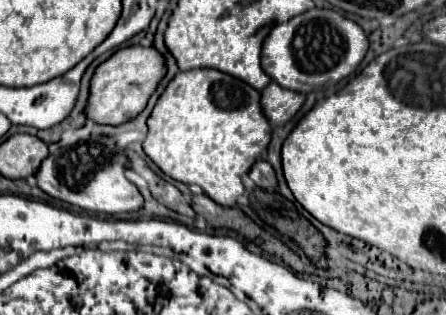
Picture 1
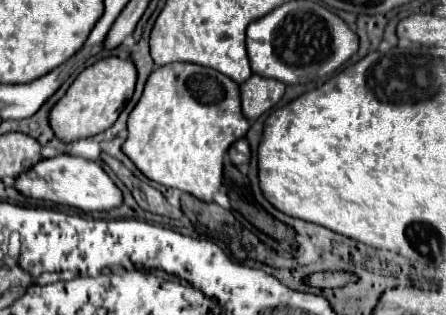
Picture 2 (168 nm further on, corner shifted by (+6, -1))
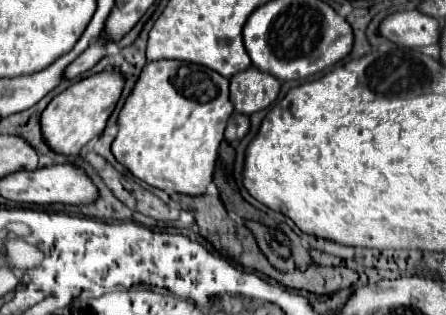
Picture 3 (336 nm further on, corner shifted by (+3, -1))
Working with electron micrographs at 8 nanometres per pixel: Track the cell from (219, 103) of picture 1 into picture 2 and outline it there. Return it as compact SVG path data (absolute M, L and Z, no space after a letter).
M172 63L156 67L148 77L144 93L128 117L128 139L122 151L134 161L134 165L152 181L192 193L202 201L212 201L224 185L224 161L234 141L246 137L250 129L248 119L242 113L240 85L216 69L194 63Z

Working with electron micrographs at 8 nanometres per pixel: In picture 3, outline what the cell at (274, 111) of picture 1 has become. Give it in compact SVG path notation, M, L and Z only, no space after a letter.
M251 65L229 79L229 99L237 113L251 115L277 99L279 85L279 79Z

